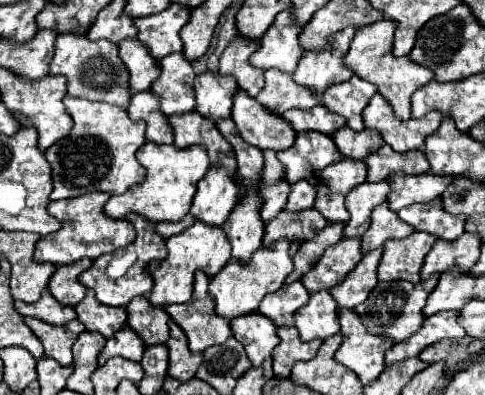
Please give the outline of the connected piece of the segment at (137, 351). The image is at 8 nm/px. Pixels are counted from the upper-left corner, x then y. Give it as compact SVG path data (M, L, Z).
M124 327L112 339L106 341L104 349L100 351L102 357L98 357L98 363L104 365L112 357L124 357L124 359L130 359L130 361L140 361L144 349L146 347L140 341L140 337L136 337L136 333L132 329Z

